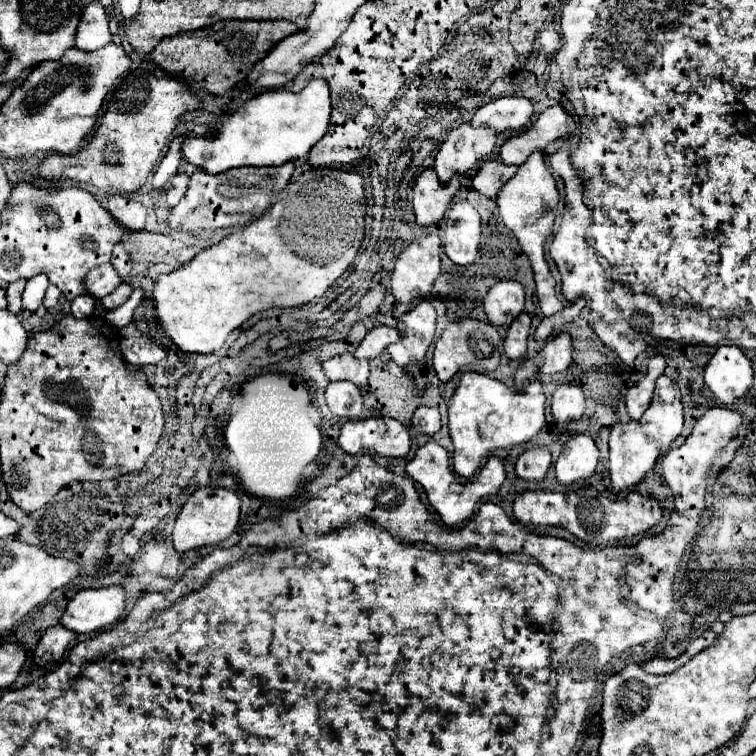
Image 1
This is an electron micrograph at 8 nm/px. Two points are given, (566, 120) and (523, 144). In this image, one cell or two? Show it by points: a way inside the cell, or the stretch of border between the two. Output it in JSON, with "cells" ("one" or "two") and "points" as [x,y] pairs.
{"cells":"one","points":[[546,134]]}

